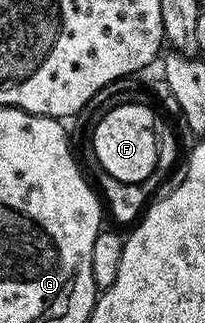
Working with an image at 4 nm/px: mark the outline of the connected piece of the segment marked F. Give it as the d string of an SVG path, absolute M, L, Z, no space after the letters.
M128 103L124 107L112 107L96 123L96 131L92 135L92 157L108 175L116 179L124 179L124 183L140 183L152 175L158 162L158 125L154 121L154 113L149 109L149 104Z

